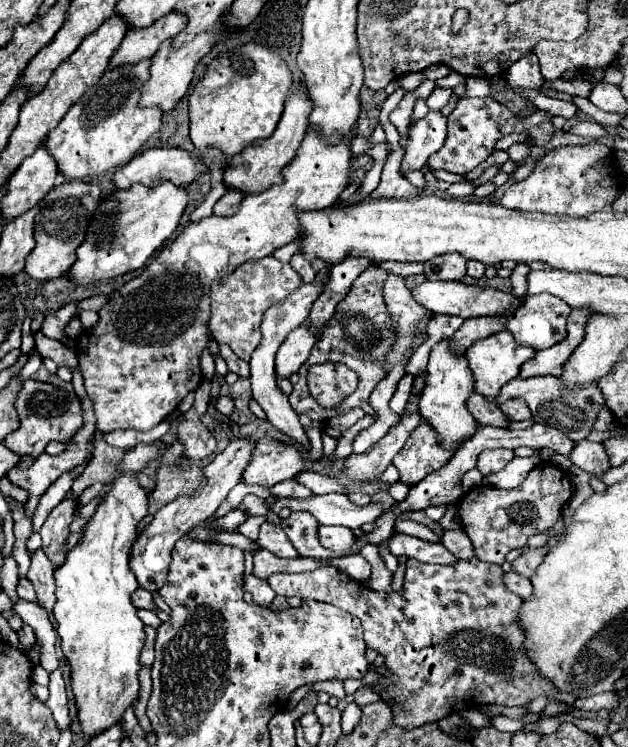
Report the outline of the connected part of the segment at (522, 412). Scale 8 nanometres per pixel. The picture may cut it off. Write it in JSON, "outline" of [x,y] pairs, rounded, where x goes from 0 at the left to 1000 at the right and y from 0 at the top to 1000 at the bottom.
{"outline":[[[809,534],[796,542],[796,548],[812,564],[834,564],[834,561],[847,558],[841,550],[841,542],[831,534]]]}

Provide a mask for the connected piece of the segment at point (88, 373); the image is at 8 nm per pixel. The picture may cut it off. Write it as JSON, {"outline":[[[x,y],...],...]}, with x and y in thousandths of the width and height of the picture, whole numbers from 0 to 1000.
{"outline":[[[503,173],[490,175],[471,213],[452,224],[452,245],[433,248],[414,261],[392,261],[379,285],[369,290],[331,290],[293,304],[293,309],[268,325],[239,355],[217,371],[178,390],[172,406],[156,416],[156,435],[134,440],[121,454],[121,478],[140,531],[150,537],[156,577],[175,580],[185,574],[236,577],[280,550],[287,537],[309,523],[322,510],[318,473],[328,467],[331,427],[334,427],[334,384],[341,376],[363,371],[376,357],[398,347],[433,341],[443,331],[465,325],[475,317],[471,277],[481,282],[510,282],[538,269],[538,261],[554,250],[557,240],[557,189],[538,194],[519,191]]]}

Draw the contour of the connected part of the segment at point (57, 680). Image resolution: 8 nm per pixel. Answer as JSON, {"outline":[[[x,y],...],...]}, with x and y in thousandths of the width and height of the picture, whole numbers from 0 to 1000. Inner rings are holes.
{"outline":[[[86,898],[80,904],[76,922],[80,922],[80,933],[76,933],[73,944],[83,952],[83,960],[89,963],[92,976],[102,979],[111,971],[111,960],[108,960],[108,941],[105,941],[105,917],[102,917],[96,898]]]}

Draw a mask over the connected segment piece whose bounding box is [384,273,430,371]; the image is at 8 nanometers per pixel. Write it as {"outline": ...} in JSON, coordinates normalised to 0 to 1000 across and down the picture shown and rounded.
{"outline":[[[624,365],[618,368],[611,382],[611,400],[634,446],[624,462],[624,470],[615,478],[611,494],[621,497],[627,486],[634,486],[646,475],[662,446],[669,446],[678,454],[678,432],[682,432],[685,416],[656,400],[656,392],[650,390],[637,368],[624,368]]]}

